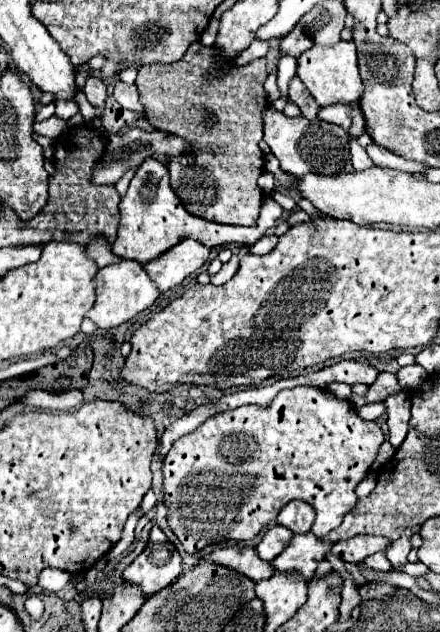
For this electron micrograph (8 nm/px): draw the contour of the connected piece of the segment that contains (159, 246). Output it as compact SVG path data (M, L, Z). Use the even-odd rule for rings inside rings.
M146 159L136 171L126 195L120 201L120 227L118 227L118 239L112 245L112 253L118 255L120 259L132 259L144 265L154 261L156 257L160 257L162 253L166 253L168 249L172 249L174 245L178 245L182 239L188 239L188 237L198 239L206 247L224 247L230 243L252 247L262 235L268 233L268 229L276 225L282 213L284 213L282 207L274 199L266 197L266 201L262 203L260 219L252 227L236 227L236 225L228 227L228 225L204 221L200 217L190 215L180 205L180 199L170 187L166 165L162 165L156 159Z

